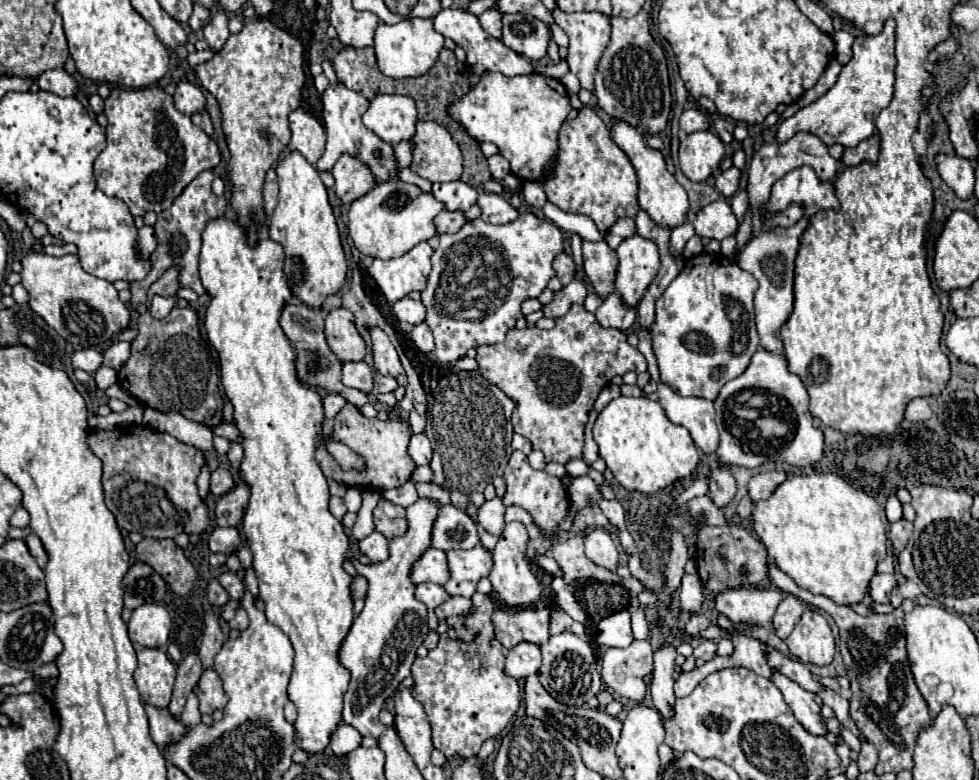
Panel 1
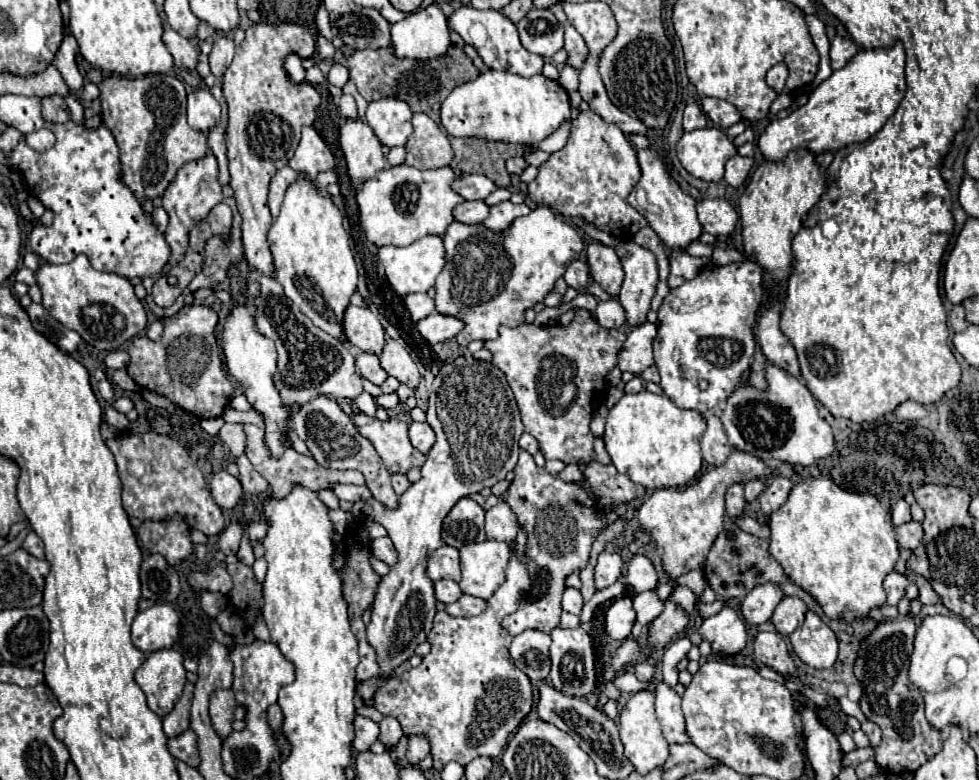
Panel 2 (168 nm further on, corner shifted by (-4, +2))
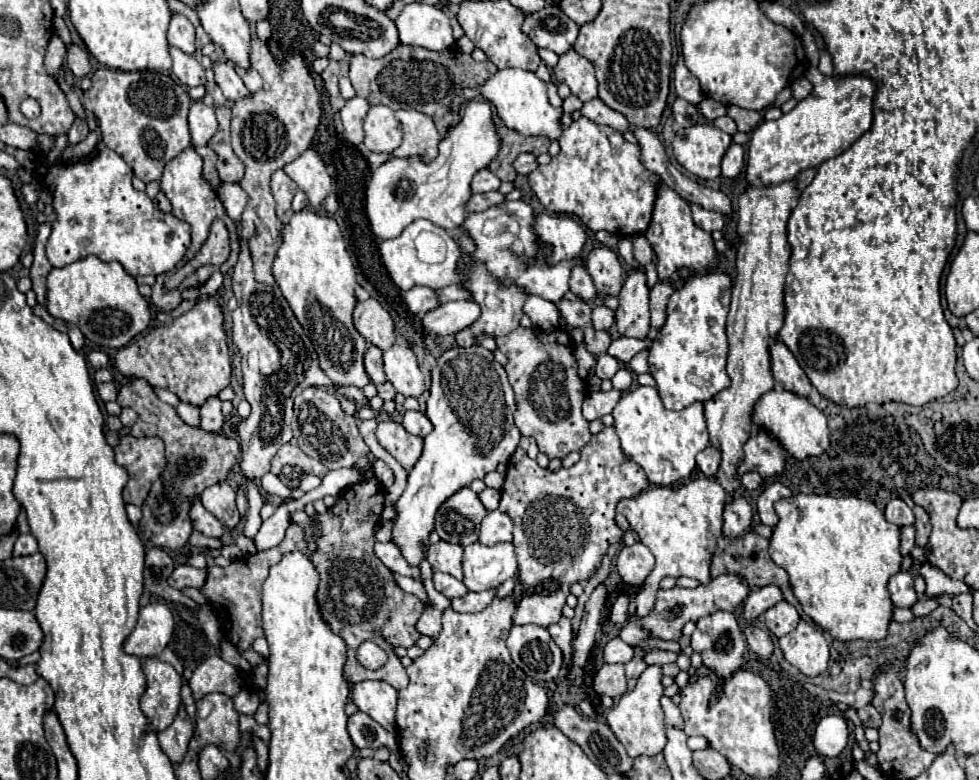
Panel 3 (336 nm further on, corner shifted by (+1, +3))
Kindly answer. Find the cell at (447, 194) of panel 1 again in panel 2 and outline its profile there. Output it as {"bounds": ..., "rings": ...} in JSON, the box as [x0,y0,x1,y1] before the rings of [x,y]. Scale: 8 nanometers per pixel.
{"bounds":[453,175,497,201],"rings":[[[463,175],[453,183],[453,189],[459,195],[463,195],[467,201],[473,201],[473,199],[485,199],[487,195],[491,195],[497,189],[497,185],[485,175]]]}

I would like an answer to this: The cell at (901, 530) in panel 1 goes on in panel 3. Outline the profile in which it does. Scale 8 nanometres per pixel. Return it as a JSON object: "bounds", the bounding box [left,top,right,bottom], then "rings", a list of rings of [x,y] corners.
{"bounds":[900,526,916,556],"rings":[[[904,526],[900,530],[900,552],[902,552],[902,556],[908,556],[912,552],[912,548],[916,546],[914,544],[914,534],[916,534],[914,526]]]}

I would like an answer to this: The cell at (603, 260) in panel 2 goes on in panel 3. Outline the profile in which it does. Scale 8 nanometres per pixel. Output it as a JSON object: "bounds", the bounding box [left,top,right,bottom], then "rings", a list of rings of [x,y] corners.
{"bounds":[586,246,624,296],"rings":[[[606,246],[594,248],[588,254],[586,270],[592,276],[598,294],[618,296],[618,292],[622,288],[622,272],[624,270],[622,270],[618,256],[610,248],[606,248]]]}

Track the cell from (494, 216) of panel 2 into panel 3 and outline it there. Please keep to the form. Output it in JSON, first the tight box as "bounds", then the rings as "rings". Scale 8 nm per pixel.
{"bounds":[462,200,578,302],"rings":[[[504,200],[498,206],[492,206],[484,212],[470,214],[462,226],[476,242],[474,258],[486,262],[488,270],[496,278],[504,280],[504,284],[524,286],[528,294],[536,294],[536,296],[542,296],[544,300],[556,302],[568,292],[570,266],[574,266],[574,262],[578,262],[578,260],[560,262],[558,266],[546,266],[542,260],[542,254],[546,254],[548,250],[546,248],[542,250],[538,246],[538,242],[530,230],[532,222],[534,222],[534,212],[526,202]]]}

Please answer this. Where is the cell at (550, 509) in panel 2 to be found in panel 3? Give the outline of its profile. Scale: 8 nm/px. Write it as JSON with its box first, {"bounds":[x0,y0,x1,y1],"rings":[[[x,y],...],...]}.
{"bounds":[500,428,648,628],"rings":[[[604,428],[600,434],[596,434],[582,450],[580,450],[580,462],[572,468],[560,468],[558,472],[550,472],[546,468],[540,468],[536,460],[528,458],[522,448],[514,452],[514,456],[508,462],[508,472],[504,486],[500,490],[500,510],[506,512],[514,522],[514,550],[520,564],[520,580],[544,580],[550,586],[550,594],[530,594],[524,596],[518,602],[514,624],[538,624],[548,628],[550,624],[558,622],[562,618],[562,608],[566,604],[566,596],[570,594],[568,588],[574,582],[584,582],[594,574],[598,568],[598,562],[602,560],[602,554],[612,542],[622,540],[622,530],[614,522],[614,510],[616,504],[622,498],[632,498],[648,488],[648,480],[644,476],[644,470],[638,464],[630,464],[622,458],[622,450],[618,446],[618,436],[612,428]]]}

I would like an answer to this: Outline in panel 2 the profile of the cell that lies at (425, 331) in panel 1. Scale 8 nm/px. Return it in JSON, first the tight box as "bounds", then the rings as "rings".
{"bounds":[417,311,463,345],"rings":[[[433,311],[427,319],[421,319],[417,323],[417,329],[423,335],[423,339],[427,339],[431,345],[435,345],[435,343],[453,339],[463,329],[463,321],[457,317]]]}

